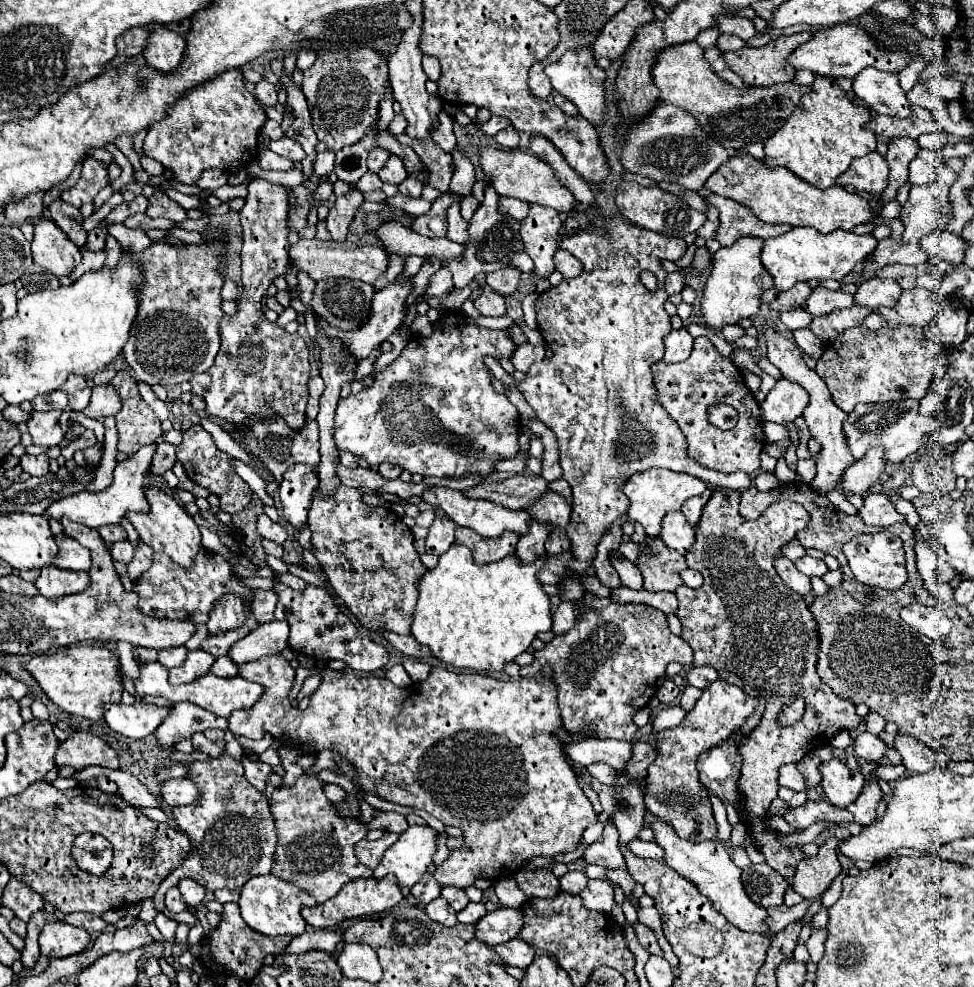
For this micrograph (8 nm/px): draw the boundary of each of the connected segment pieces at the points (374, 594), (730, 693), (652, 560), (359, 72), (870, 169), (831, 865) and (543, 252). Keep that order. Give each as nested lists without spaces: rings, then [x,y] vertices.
[[[338,487],[336,495],[322,497],[314,493],[314,501],[308,513],[308,527],[312,531],[312,553],[318,559],[328,583],[336,595],[344,601],[348,611],[358,619],[358,623],[370,631],[394,631],[408,635],[412,625],[412,613],[416,605],[416,581],[428,571],[422,565],[420,555],[414,549],[414,537],[402,519],[384,505],[370,507],[362,503],[362,493],[350,487]]]
[[[716,679],[702,691],[696,707],[680,725],[656,735],[658,757],[648,767],[648,793],[644,795],[644,803],[648,811],[672,825],[682,839],[706,841],[716,837],[716,819],[712,815],[708,793],[700,783],[696,759],[700,753],[712,749],[714,745],[720,745],[734,731],[738,731],[738,727],[746,721],[748,715],[752,715],[756,707],[758,699],[746,695],[742,689],[726,683],[724,679]]]
[[[648,537],[638,543],[638,569],[646,591],[676,591],[682,583],[680,571],[686,569],[682,553],[668,549],[660,537]]]
[[[368,47],[318,51],[316,63],[304,71],[302,89],[310,105],[314,131],[330,151],[336,153],[342,147],[354,145],[364,137],[372,123],[376,123],[378,105],[386,91],[386,81],[388,61]]]
[[[868,153],[848,167],[846,173],[842,173],[836,179],[838,185],[852,185],[858,191],[874,191],[882,193],[888,185],[888,165],[886,159],[880,153]]]
[[[828,839],[814,857],[798,863],[798,869],[792,877],[792,889],[804,899],[816,899],[830,887],[840,871],[842,867],[838,861],[838,841]]]
[[[530,205],[530,213],[522,221],[520,233],[526,245],[526,253],[534,259],[534,265],[536,265],[532,283],[548,277],[554,271],[552,257],[558,249],[560,225],[562,225],[562,219],[558,211],[540,207],[540,205]]]

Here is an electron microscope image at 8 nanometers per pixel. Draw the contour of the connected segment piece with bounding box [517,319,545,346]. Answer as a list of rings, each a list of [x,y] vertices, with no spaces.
[[[523,319],[519,320],[517,322],[517,324],[520,325],[520,327],[522,327],[522,330],[526,334],[526,336],[528,338],[528,341],[530,343],[532,343],[535,346],[545,345],[545,341],[544,341],[544,339],[543,339],[543,337],[542,337],[539,330],[537,330],[537,329],[529,329]]]

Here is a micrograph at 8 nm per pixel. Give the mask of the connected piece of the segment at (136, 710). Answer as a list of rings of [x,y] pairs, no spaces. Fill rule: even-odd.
[[[136,701],[134,705],[124,705],[124,703],[108,703],[104,705],[104,721],[106,725],[122,733],[124,737],[130,739],[144,739],[152,735],[158,725],[168,717],[170,709],[158,707],[158,705],[148,705],[142,701]]]

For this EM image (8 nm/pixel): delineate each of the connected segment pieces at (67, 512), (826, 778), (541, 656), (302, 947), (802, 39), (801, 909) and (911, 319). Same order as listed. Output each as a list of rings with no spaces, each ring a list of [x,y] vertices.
[[[150,443],[146,447],[142,447],[136,455],[132,455],[130,459],[126,461],[120,461],[114,469],[114,483],[100,491],[100,493],[88,493],[88,491],[80,491],[80,493],[74,493],[70,497],[64,497],[56,503],[52,503],[52,507],[48,507],[48,517],[68,517],[76,523],[82,523],[86,527],[102,527],[102,525],[120,525],[122,519],[128,515],[128,513],[148,513],[150,505],[148,505],[148,499],[144,497],[144,471],[150,469],[150,463],[152,463],[152,457],[156,453],[156,443]]]
[[[838,759],[824,761],[818,769],[822,775],[820,785],[822,785],[826,797],[830,799],[832,805],[836,805],[840,809],[844,809],[844,805],[850,805],[852,801],[856,801],[856,797],[864,789],[862,773],[852,771],[846,763],[842,763]]]
[[[584,593],[582,601],[576,605],[578,617],[572,629],[556,635],[550,643],[544,645],[544,649],[534,651],[534,663],[520,669],[522,677],[538,675],[546,665],[554,669],[554,679],[558,685],[558,705],[562,711],[564,727],[570,733],[592,729],[600,739],[622,739],[632,741],[638,727],[634,725],[632,717],[638,709],[646,707],[656,695],[656,681],[660,675],[666,673],[666,665],[670,661],[676,661],[680,665],[692,663],[692,649],[686,641],[676,637],[668,629],[668,617],[666,613],[650,607],[650,605],[638,605],[638,603],[616,603],[610,597],[602,599],[592,593]]]
[[[332,929],[308,931],[294,937],[294,941],[290,941],[290,945],[284,949],[284,955],[304,955],[306,951],[314,951],[314,949],[332,953],[338,941],[342,941],[342,931],[332,931]]]
[[[802,31],[802,33],[794,33],[794,35],[780,35],[778,39],[770,41],[768,45],[764,47],[744,47],[740,51],[726,51],[724,53],[724,59],[728,63],[728,67],[738,73],[742,77],[742,81],[746,85],[774,85],[774,83],[784,83],[784,81],[792,81],[794,75],[796,75],[796,69],[788,63],[788,55],[798,49],[800,43],[806,43],[812,39],[812,33],[810,31]]]
[[[802,901],[800,905],[788,907],[788,905],[780,905],[780,907],[768,907],[768,927],[772,929],[772,933],[778,933],[782,929],[786,929],[790,923],[802,919],[806,915],[810,901]]]
[[[908,289],[902,291],[900,301],[894,307],[880,307],[876,313],[880,313],[888,327],[924,327],[938,313],[938,301],[928,289]]]

